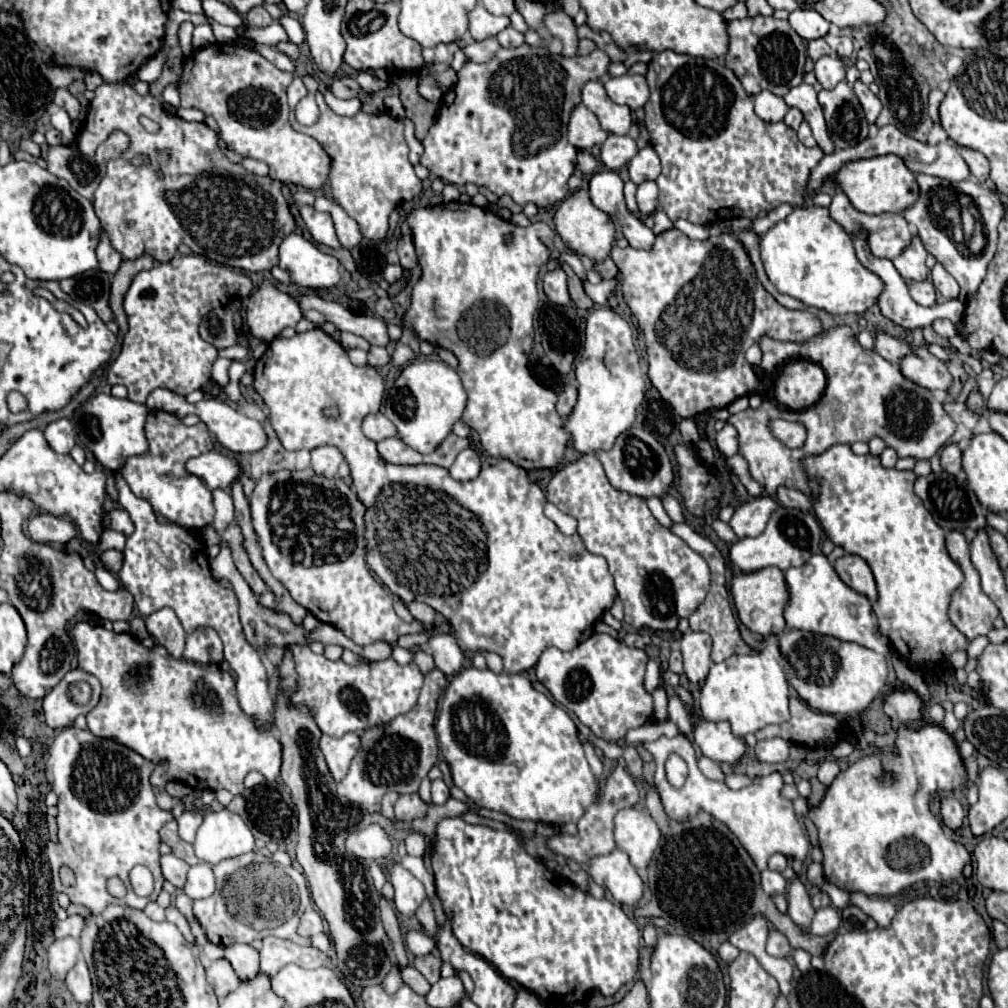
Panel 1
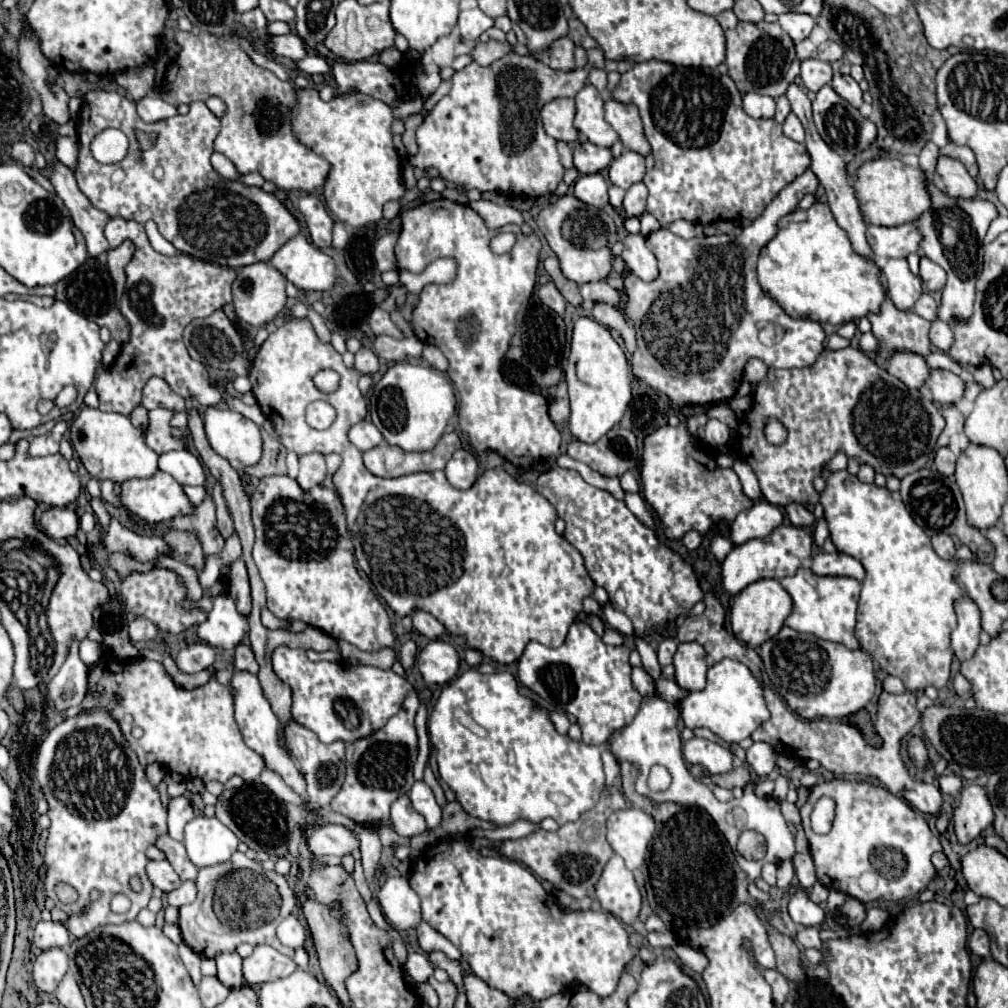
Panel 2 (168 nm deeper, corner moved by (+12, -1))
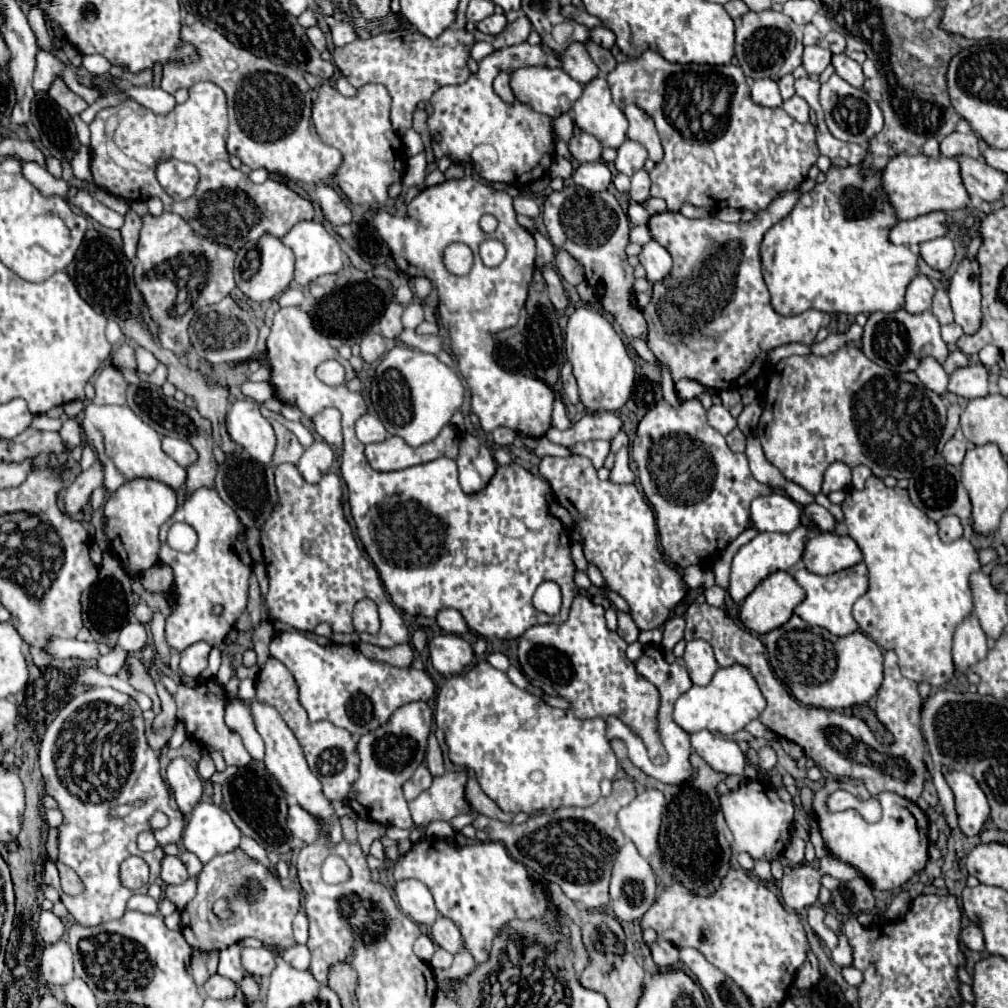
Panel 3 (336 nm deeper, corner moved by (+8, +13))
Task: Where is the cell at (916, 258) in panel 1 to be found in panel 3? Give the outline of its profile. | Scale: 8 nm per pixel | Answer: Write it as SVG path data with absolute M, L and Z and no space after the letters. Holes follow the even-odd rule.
M918 273L918 277L914 277L914 281L910 281L910 285L906 289L904 309L910 313L922 313L922 311L930 309L932 295L934 295L934 285L930 283L930 279L926 275Z

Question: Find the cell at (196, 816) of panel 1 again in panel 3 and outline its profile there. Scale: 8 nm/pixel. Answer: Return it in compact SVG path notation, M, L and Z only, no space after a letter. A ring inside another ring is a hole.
M178 757L168 765L166 781L174 793L182 815L188 815L202 799L202 781L196 773L196 767L188 759Z

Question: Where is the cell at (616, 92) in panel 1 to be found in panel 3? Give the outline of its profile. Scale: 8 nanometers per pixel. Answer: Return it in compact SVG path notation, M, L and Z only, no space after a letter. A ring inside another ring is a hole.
M626 105L622 109L622 113L626 115L626 119L630 123L626 137L642 143L648 149L648 157L654 163L658 163L662 159L662 145L660 145L660 137L658 137L652 117L646 111L638 109L638 105Z

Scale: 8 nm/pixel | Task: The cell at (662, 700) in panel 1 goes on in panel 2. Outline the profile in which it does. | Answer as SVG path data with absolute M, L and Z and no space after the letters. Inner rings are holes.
M632 667L632 683L640 695L654 695L654 681L642 667Z

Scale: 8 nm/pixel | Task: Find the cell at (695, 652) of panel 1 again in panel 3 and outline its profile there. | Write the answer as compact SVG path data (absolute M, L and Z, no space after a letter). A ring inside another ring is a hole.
M704 639L688 641L682 659L686 663L686 669L688 669L694 685L708 685L714 671L718 669L718 663L714 659L710 643Z

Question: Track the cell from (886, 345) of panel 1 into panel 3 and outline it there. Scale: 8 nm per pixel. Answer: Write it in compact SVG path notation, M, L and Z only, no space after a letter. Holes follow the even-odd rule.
M924 357L918 365L918 369L914 371L918 375L918 379L932 389L934 393L944 393L946 385L948 385L948 375L942 369L942 365L938 361L934 361L934 357Z

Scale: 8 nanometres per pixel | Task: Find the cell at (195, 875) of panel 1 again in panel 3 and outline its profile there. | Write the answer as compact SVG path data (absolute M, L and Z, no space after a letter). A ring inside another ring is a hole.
M188 877L182 885L168 885L166 887L166 899L170 899L180 911L186 907L186 903L196 895L196 879Z

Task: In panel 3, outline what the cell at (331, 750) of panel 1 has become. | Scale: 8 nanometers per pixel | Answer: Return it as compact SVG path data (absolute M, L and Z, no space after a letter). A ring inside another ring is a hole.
M270 657L268 663L264 665L264 669L258 673L256 697L280 711L282 719L288 723L288 727L296 735L296 739L298 739L298 743L300 743L300 747L302 747L302 751L306 755L310 771L322 783L322 791L326 793L326 797L344 801L348 791L350 791L350 787L352 787L352 783L358 779L358 763L360 763L360 759L358 759L354 737L346 729L340 729L340 727L332 725L330 721L312 723L308 719L306 709L298 701L296 681L294 681L292 673L278 659Z

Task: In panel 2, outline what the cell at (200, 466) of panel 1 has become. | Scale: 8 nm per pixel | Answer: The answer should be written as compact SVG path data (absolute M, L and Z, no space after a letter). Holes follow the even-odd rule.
M174 449L158 459L158 469L172 475L178 483L184 485L204 485L206 475L200 461L186 449Z

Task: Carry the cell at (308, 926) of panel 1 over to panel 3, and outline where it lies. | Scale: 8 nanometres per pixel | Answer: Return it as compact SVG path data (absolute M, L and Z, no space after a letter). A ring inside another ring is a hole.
M300 911L294 917L292 925L294 925L294 939L296 939L296 943L306 943L306 939L308 939L308 921L306 921L304 911Z

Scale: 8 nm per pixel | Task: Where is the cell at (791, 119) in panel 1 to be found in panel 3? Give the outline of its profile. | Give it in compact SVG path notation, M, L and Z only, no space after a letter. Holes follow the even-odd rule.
M786 75L778 81L778 87L780 87L780 95L782 99L788 99L794 95L794 77L792 75Z

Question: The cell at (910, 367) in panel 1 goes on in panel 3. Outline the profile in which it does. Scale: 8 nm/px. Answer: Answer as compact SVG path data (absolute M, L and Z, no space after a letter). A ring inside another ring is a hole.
M966 365L950 375L948 391L964 399L988 395L988 371L984 365Z

